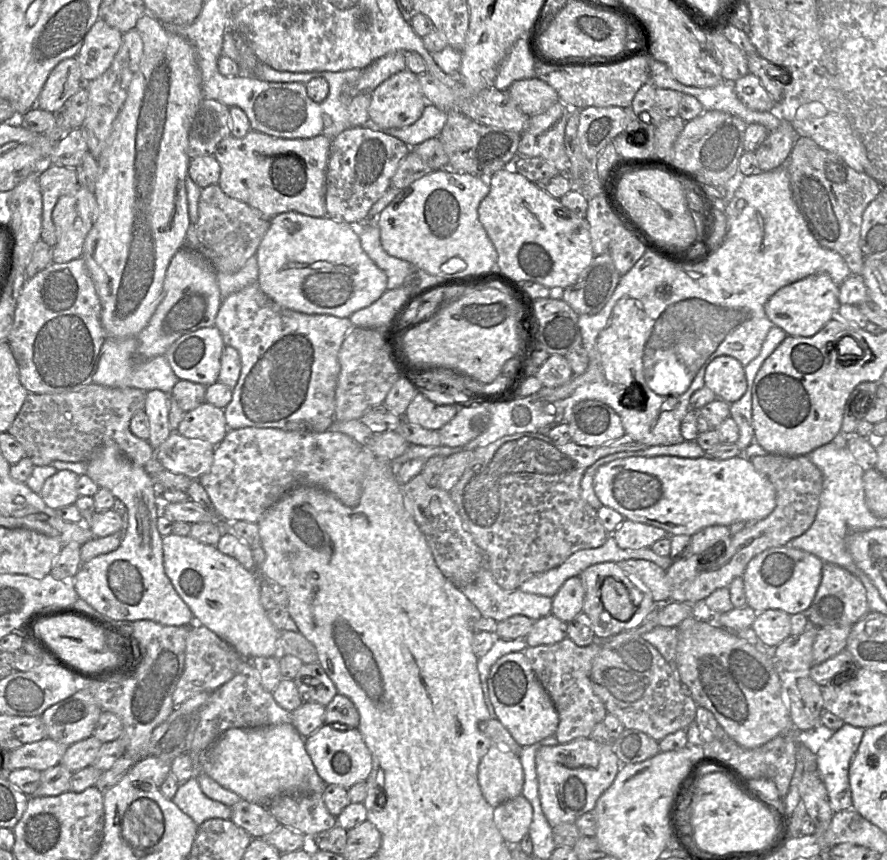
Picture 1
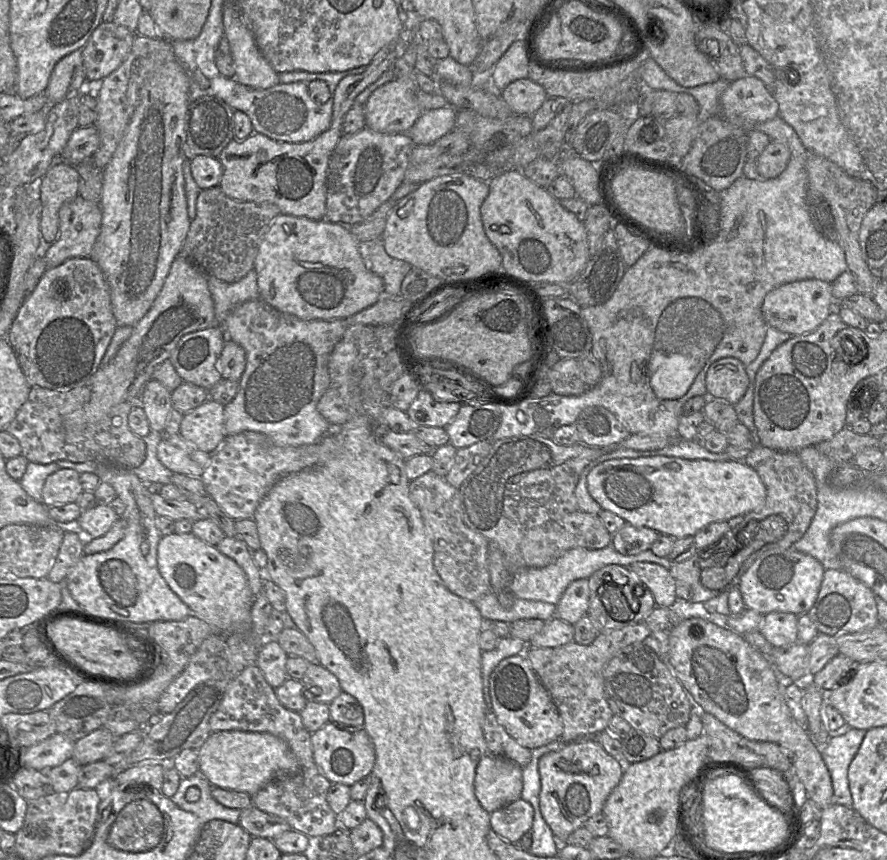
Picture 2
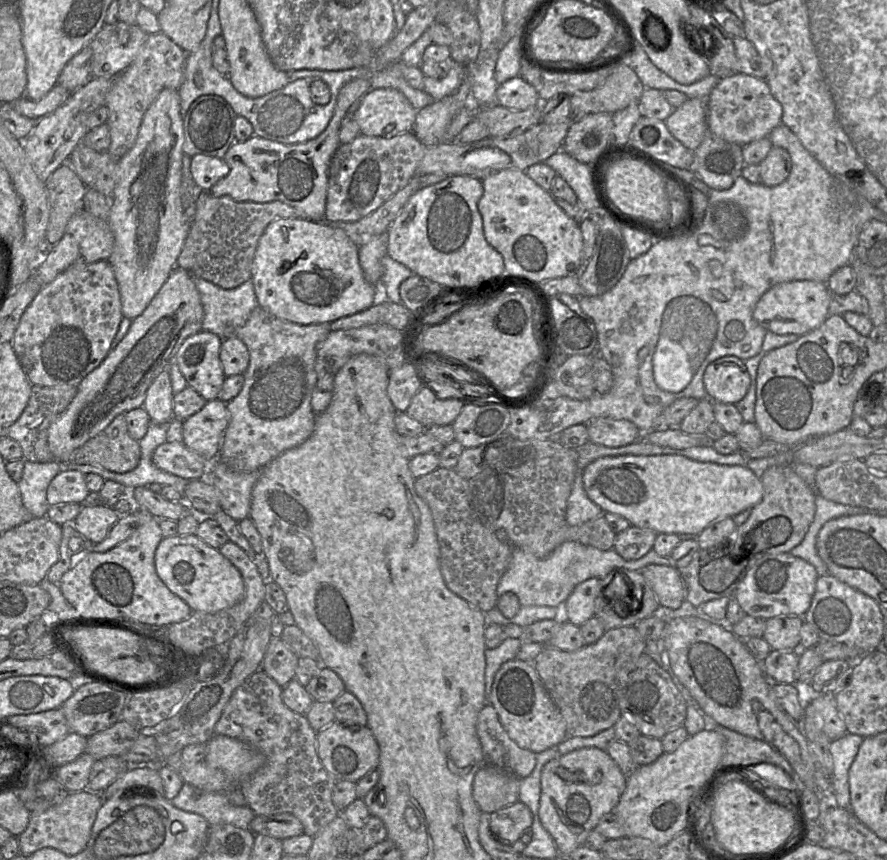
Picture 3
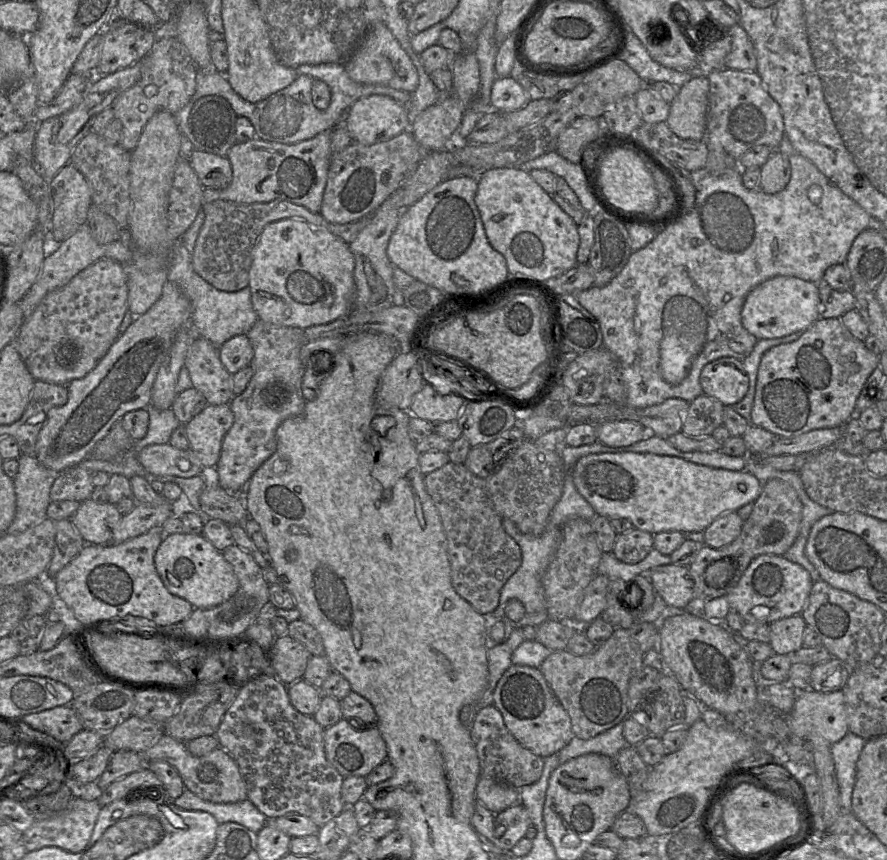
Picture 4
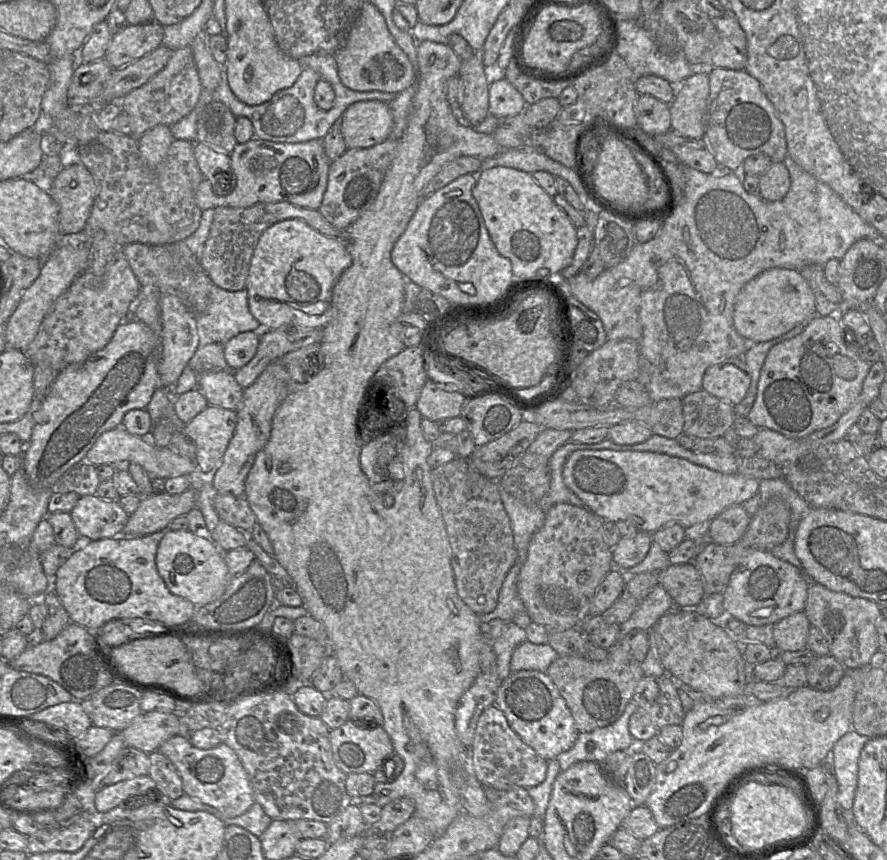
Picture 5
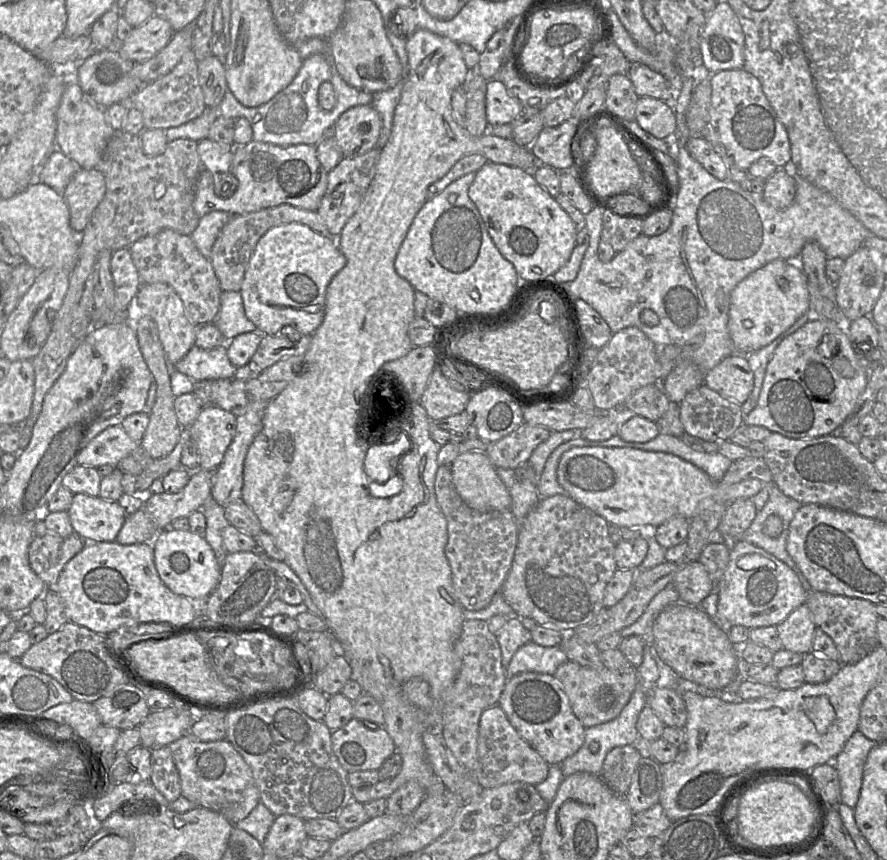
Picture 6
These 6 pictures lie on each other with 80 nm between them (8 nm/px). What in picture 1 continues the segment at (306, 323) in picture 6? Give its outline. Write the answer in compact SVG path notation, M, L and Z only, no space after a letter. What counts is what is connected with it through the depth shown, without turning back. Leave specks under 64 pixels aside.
M294 211L276 215L270 220L269 228L263 236L255 256L258 264L258 285L260 289L278 305L301 313L323 314L339 318L349 318L354 312L374 303L387 290L387 276L380 268L376 266L376 264L363 250L358 235L358 227L349 225L342 221L334 220L331 217L325 216L315 218Z

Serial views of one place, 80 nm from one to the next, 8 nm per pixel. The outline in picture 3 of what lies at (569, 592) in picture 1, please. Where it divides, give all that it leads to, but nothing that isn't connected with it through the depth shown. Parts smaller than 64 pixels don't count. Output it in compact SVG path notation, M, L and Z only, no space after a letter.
M590 578L578 584L562 607L567 621L580 626L595 614L595 599L602 592L599 578Z

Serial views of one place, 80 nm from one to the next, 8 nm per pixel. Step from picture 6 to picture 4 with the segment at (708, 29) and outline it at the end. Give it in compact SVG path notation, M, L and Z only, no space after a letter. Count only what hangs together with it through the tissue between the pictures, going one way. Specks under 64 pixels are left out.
M740 24L728 28L731 51L725 59L725 67L744 72L756 72L757 58L753 43Z

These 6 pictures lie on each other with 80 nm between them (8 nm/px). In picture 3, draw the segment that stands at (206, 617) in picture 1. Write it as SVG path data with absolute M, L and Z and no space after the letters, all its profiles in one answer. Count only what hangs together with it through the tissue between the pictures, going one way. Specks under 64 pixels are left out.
M195 534L164 537L156 549L155 568L167 588L182 598L193 611L215 613L234 606L245 594L240 571L218 549Z

